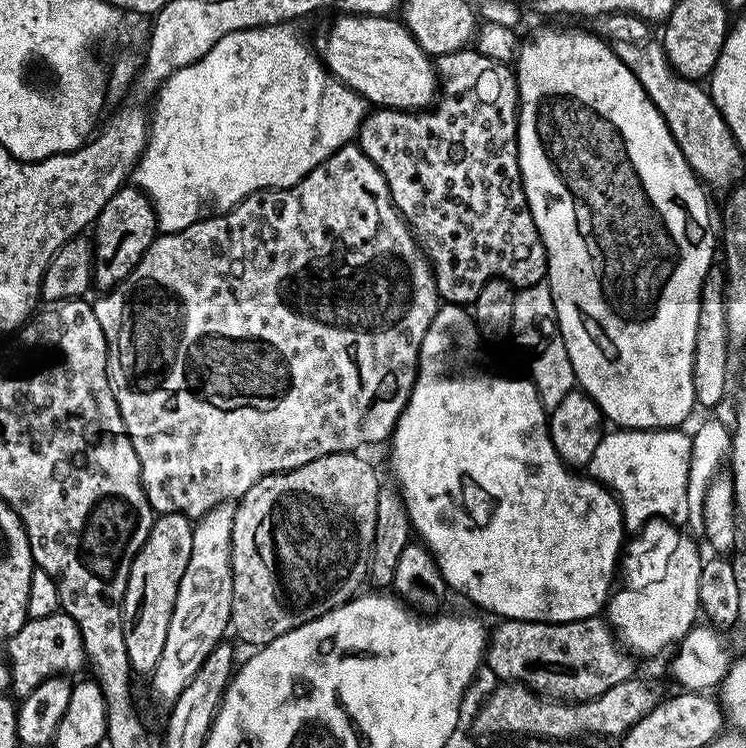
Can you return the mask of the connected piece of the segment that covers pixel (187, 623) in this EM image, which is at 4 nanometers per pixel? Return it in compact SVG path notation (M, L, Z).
M231 503L220 504L214 510L210 510L199 520L195 521L192 537L194 538L194 546L190 550L190 566L186 566L186 574L182 574L182 582L178 586L178 598L174 602L174 614L170 614L170 630L166 630L166 646L162 646L162 658L158 658L158 666L150 673L152 680L152 688L161 696L165 702L171 702L178 698L178 694L182 694L182 690L186 690L186 686L190 682L190 678L194 678L194 674L198 674L198 666L202 666L202 662L206 662L206 658L210 654L210 650L217 648L225 639L224 631L229 631L232 622L232 523L234 522L235 507Z

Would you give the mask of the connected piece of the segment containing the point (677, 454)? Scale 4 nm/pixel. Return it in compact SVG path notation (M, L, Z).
M675 428L612 431L600 440L586 472L619 500L625 529L635 534L651 520L687 525L686 478L690 478L691 435Z

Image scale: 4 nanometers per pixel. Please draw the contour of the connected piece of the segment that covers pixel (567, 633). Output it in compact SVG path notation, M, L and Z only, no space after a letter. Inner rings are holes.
M603 615L561 624L505 619L497 624L486 640L486 667L494 672L497 681L525 684L550 700L579 702L592 700L606 694L610 686L633 679L637 661L622 650Z

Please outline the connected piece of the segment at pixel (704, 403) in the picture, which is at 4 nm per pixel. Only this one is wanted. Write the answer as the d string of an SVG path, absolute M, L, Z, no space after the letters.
M713 266L702 282L698 306L698 331L694 333L694 398L702 409L716 408L728 392L728 348L730 341L726 330L726 302L724 269Z

